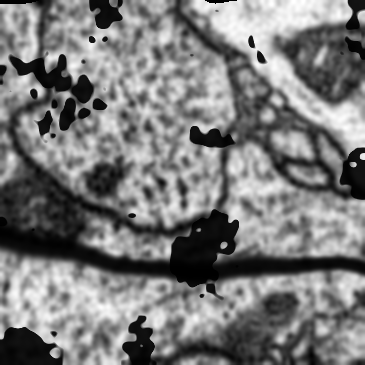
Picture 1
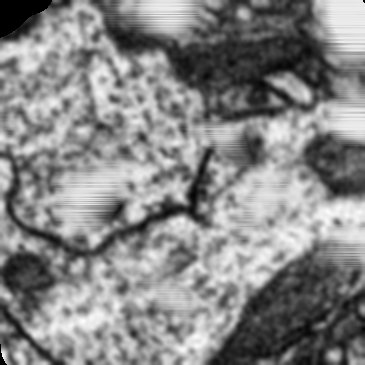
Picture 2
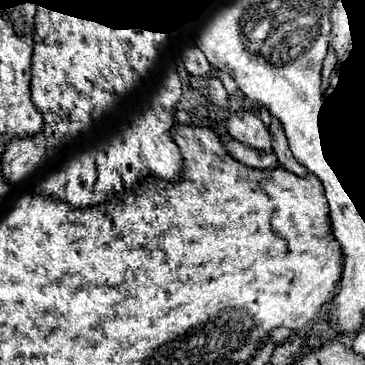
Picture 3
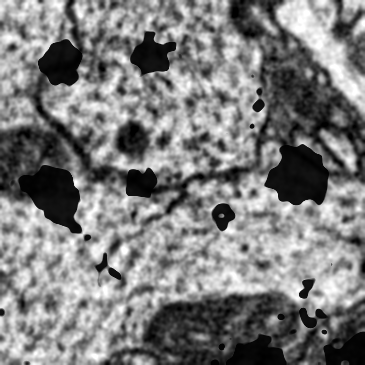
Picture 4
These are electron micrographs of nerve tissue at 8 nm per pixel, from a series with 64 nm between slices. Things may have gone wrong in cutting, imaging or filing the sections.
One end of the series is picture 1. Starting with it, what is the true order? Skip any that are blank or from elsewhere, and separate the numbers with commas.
1, 3, 4, 2

